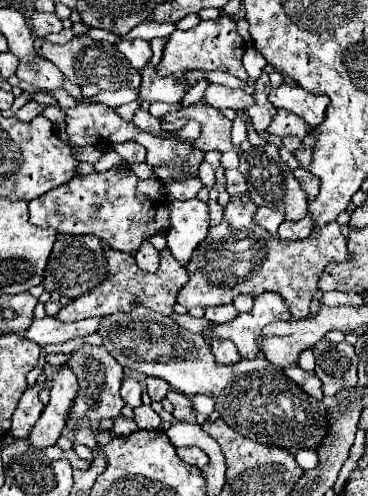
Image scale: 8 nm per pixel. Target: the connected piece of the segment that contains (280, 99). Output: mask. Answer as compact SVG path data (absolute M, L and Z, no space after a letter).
M287 84L273 88L269 94L269 102L275 108L285 108L285 110L301 116L311 128L317 128L325 120L325 110L329 106L327 96L313 94L313 92L303 90L301 86L293 88Z

